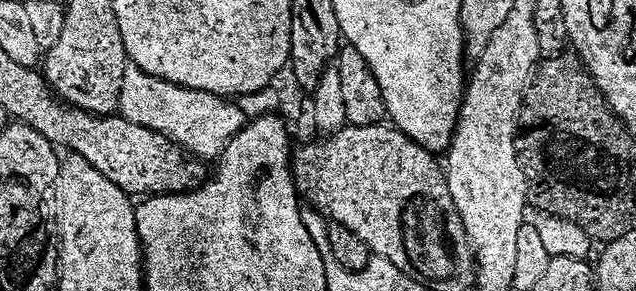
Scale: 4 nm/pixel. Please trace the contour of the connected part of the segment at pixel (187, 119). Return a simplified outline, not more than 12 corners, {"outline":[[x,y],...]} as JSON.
{"outline":[[126,68],[120,116],[199,159],[245,125],[236,100]]}

